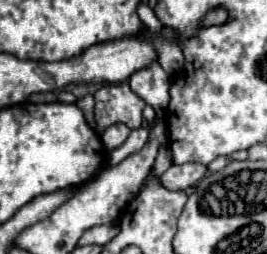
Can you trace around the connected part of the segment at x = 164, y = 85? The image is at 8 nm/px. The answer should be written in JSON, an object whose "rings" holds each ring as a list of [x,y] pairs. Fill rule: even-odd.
{"rings":[[[153,62],[147,68],[133,72],[129,78],[131,90],[153,106],[157,118],[163,118],[167,112],[171,82],[173,78],[159,66],[159,62]]]}

